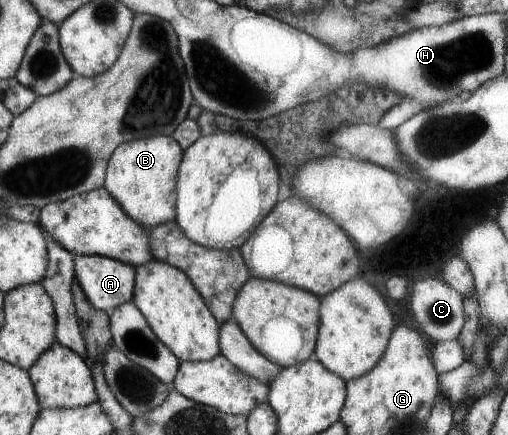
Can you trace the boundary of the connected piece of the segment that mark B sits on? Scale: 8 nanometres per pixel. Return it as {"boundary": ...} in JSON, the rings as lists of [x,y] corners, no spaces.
{"boundary":[[[154,135],[123,142],[108,161],[104,188],[128,217],[143,227],[155,227],[176,218],[176,179],[184,151],[171,135]]]}

